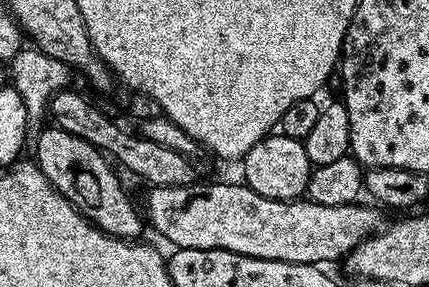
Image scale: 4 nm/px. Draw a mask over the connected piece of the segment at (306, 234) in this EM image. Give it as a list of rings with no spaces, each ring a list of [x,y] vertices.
[[[185,184],[182,188],[156,186],[148,189],[149,197],[145,200],[144,211],[147,220],[165,240],[173,243],[174,249],[190,248],[191,250],[231,250],[235,254],[243,254],[251,258],[278,260],[292,264],[311,264],[325,266],[328,260],[340,261],[348,256],[349,251],[359,246],[369,236],[374,235],[382,227],[382,213],[376,207],[368,208],[365,202],[348,204],[347,206],[319,206],[308,198],[296,200],[276,200],[263,198],[263,194],[255,194],[248,184]]]

